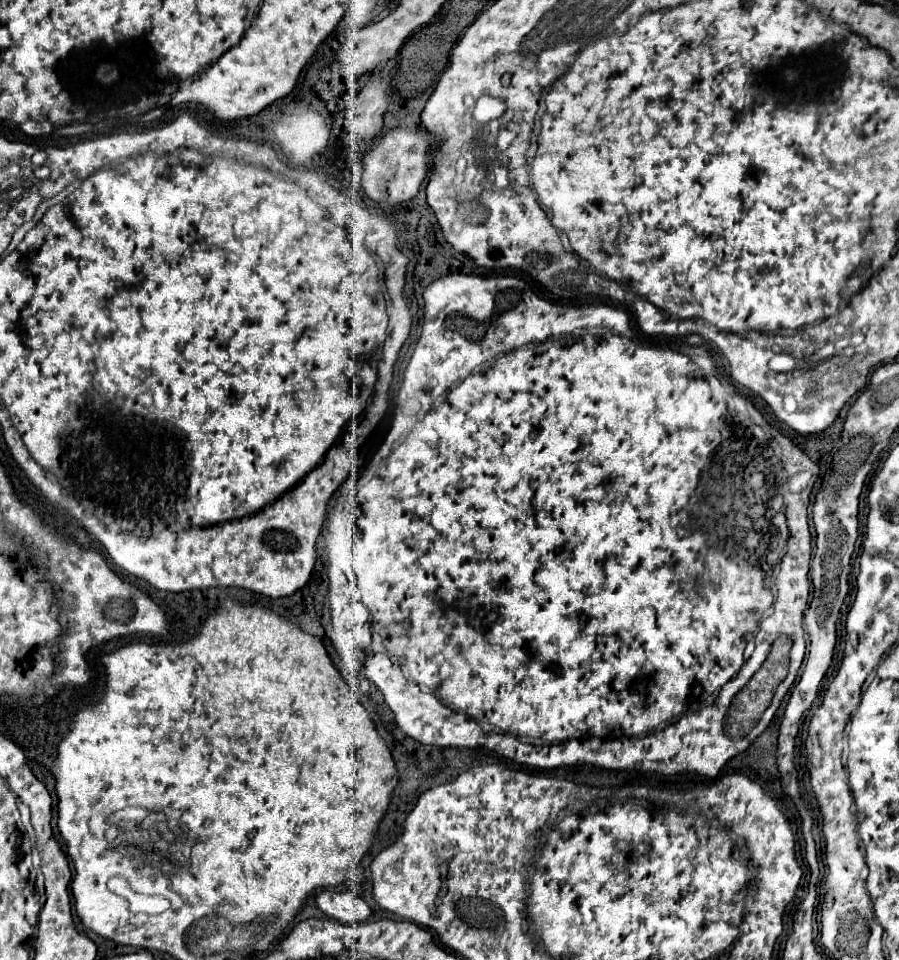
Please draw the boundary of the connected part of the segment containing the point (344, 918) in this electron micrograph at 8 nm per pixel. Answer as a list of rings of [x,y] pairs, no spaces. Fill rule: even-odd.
[[[321,890],[315,896],[315,902],[319,910],[323,910],[329,918],[335,918],[339,922],[365,922],[371,916],[369,904],[349,890]]]

